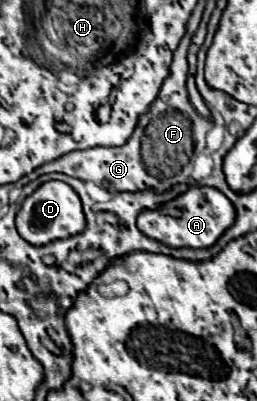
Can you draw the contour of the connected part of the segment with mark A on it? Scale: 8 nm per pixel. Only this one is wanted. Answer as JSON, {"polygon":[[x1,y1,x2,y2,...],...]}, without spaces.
{"polygon":[[190,187,184,195,162,205,156,211,144,211,138,217,138,229,172,249,190,247,190,249,208,249,222,237,222,233,234,225,236,211,234,205,214,187]]}

